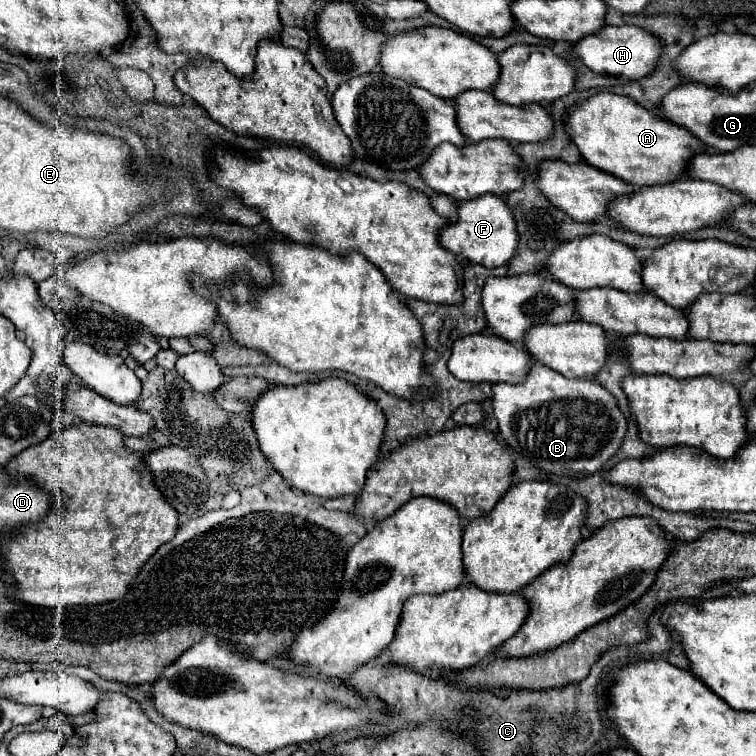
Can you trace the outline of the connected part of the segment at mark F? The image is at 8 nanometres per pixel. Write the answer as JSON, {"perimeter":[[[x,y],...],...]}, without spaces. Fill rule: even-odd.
{"perimeter":[[[478,196],[478,200],[458,202],[458,220],[452,220],[452,224],[440,232],[440,244],[444,244],[452,254],[486,268],[506,266],[516,254],[518,242],[516,218],[500,196]]]}

